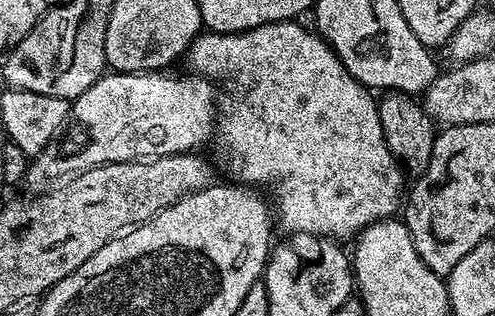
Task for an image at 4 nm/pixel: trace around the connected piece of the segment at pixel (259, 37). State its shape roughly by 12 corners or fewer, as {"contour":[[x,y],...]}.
{"contour":[[315,29],[201,32],[231,181],[285,235],[401,209],[373,91]]}

